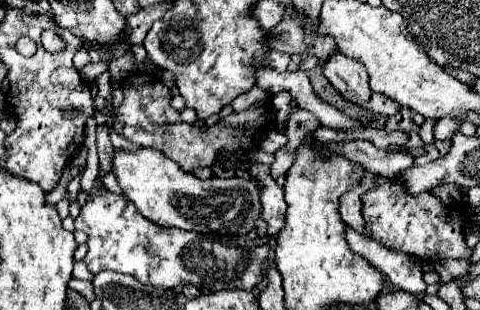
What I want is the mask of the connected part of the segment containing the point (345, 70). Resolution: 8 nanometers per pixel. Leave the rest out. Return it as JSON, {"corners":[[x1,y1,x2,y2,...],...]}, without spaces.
{"corners":[[335,50,331,54,331,60,323,64,323,74,349,102,355,102,383,116,391,116,399,110,399,104,395,104,395,100,371,92,367,70,363,68,363,64,359,64,359,60,351,60,349,56,343,56,343,52,339,50]]}

